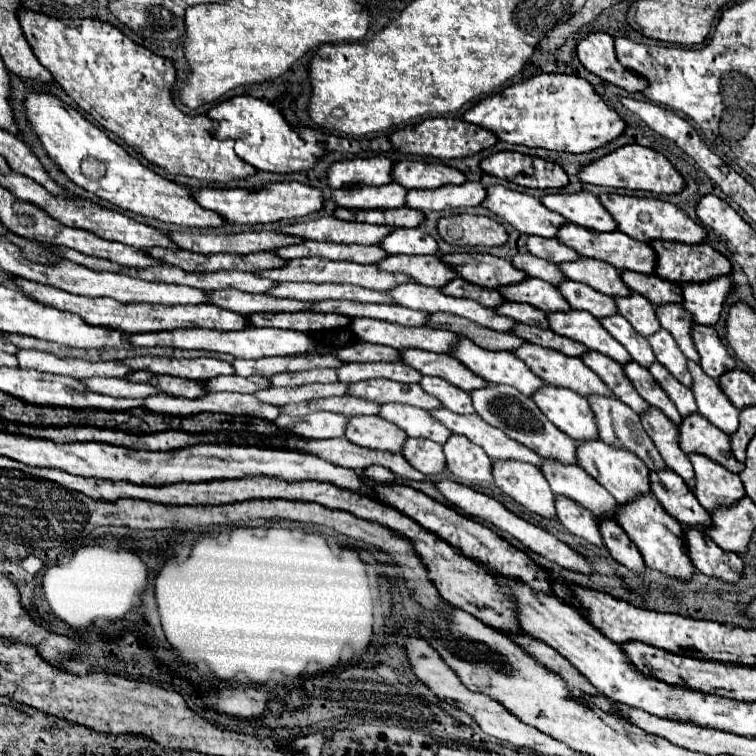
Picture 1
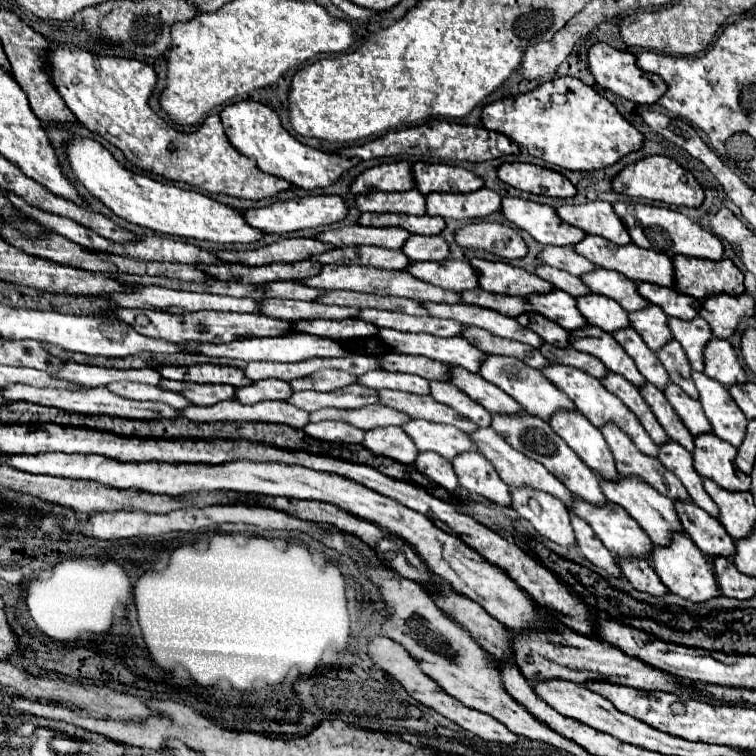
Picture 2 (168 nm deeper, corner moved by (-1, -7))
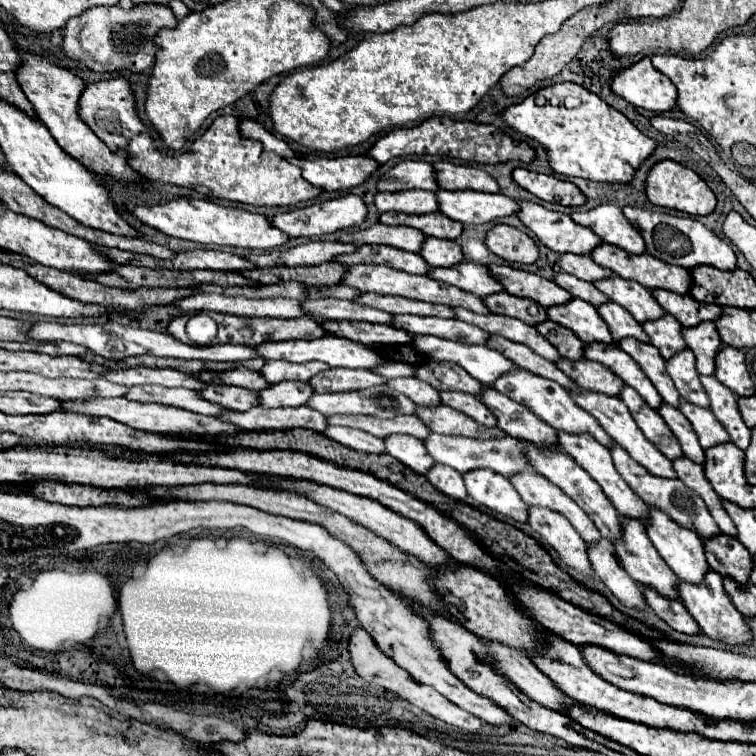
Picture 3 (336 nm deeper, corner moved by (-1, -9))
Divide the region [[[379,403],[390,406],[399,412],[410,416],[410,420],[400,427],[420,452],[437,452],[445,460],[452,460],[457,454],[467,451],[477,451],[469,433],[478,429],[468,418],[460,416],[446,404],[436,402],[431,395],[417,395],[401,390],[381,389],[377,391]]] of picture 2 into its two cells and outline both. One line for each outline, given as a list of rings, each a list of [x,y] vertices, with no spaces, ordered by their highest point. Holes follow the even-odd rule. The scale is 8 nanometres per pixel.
[[[381,389],[377,391],[379,403],[390,406],[410,416],[410,419],[450,424],[465,433],[478,429],[468,418],[460,416],[446,404],[436,402],[431,395],[417,395],[401,390]]]
[[[410,419],[400,426],[420,452],[437,452],[445,460],[452,460],[457,454],[477,451],[469,433],[456,426]]]

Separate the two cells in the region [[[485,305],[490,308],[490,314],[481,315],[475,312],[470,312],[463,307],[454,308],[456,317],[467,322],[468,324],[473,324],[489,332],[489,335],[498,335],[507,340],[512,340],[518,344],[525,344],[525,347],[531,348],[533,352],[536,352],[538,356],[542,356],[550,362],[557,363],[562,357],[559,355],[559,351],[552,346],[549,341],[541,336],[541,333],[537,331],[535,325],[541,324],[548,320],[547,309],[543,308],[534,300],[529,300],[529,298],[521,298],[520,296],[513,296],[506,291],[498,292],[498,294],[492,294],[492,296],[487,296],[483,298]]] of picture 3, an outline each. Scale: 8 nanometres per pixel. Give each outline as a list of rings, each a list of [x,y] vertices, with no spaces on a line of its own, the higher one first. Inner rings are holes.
[[[506,291],[487,296],[483,298],[483,301],[490,308],[490,313],[509,316],[531,326],[548,320],[546,308],[537,304],[534,300],[513,296]]]
[[[463,307],[454,308],[454,311],[458,319],[478,326],[481,330],[489,332],[489,335],[498,335],[518,344],[525,344],[525,347],[531,348],[538,356],[542,356],[553,363],[562,359],[559,351],[544,336],[541,336],[535,326],[501,314],[481,315],[470,312]]]

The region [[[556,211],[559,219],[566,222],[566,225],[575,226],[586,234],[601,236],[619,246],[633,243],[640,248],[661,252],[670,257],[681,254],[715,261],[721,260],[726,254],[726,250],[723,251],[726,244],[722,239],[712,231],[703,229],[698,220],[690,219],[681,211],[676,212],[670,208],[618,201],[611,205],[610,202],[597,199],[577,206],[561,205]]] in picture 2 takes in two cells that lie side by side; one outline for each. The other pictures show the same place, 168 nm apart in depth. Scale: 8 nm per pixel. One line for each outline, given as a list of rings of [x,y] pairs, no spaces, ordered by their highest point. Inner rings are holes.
[[[597,199],[577,206],[561,205],[556,211],[566,225],[575,226],[586,234],[601,236],[619,246],[632,243],[623,221],[615,214],[610,202]]]
[[[615,202],[612,208],[618,218],[623,221],[625,228],[634,245],[647,250],[654,250],[667,254],[667,256],[689,256],[694,258],[704,258],[706,260],[721,260],[726,254],[723,246],[725,242],[714,235],[712,231],[703,229],[698,220],[690,219],[681,211],[671,210],[670,208],[658,208],[647,204],[634,202]]]

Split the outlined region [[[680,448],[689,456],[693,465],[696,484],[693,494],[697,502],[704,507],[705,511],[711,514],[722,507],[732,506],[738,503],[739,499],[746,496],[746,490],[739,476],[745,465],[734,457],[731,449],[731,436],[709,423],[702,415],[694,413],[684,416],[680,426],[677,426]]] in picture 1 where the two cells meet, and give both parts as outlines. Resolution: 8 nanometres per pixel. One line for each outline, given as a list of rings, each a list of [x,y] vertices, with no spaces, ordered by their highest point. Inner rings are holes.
[[[698,412],[684,416],[677,432],[680,448],[686,455],[705,455],[731,473],[739,474],[744,470],[745,465],[732,453],[731,436],[709,423]]]
[[[690,454],[689,458],[696,476],[693,494],[705,511],[712,514],[746,496],[739,474],[731,473],[705,455]]]

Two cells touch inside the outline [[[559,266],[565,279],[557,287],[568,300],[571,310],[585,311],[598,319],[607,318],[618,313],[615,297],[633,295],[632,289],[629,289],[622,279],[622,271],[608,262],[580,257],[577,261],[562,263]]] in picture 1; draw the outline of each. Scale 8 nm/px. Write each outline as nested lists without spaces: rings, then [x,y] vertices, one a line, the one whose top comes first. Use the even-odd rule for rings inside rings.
[[[580,257],[577,261],[562,263],[559,266],[565,278],[590,285],[600,293],[613,298],[633,295],[632,289],[629,289],[622,279],[622,271],[608,262]]]
[[[565,278],[557,287],[568,300],[571,310],[585,311],[598,319],[618,313],[615,298],[592,289],[590,285]]]

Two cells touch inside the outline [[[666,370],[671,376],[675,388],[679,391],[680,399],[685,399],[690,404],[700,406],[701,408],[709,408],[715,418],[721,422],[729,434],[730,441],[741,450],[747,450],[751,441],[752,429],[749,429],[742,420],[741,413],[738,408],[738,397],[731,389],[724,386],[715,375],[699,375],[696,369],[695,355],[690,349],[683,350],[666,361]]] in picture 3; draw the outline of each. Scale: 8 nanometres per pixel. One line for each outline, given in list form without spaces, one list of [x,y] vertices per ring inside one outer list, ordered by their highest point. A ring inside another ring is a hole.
[[[690,349],[678,352],[666,361],[666,370],[679,391],[680,399],[685,399],[686,402],[701,408],[710,407],[710,400],[696,369],[695,355]]]
[[[700,375],[700,382],[710,400],[709,410],[725,427],[731,443],[743,451],[747,450],[751,441],[752,429],[749,429],[742,420],[737,394],[719,382],[715,375]]]

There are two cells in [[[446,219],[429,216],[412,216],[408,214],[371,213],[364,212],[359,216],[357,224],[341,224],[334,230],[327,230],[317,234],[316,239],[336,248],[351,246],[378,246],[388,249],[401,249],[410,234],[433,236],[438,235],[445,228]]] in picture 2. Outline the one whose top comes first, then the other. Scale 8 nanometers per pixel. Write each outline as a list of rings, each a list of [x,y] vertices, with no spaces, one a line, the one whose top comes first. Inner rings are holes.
[[[364,212],[357,224],[366,227],[401,227],[410,234],[433,236],[445,228],[446,219],[429,216],[412,216],[408,214]]]
[[[341,224],[334,230],[317,234],[316,239],[336,248],[351,246],[378,246],[388,249],[401,249],[410,232],[401,227],[366,227],[358,224]]]

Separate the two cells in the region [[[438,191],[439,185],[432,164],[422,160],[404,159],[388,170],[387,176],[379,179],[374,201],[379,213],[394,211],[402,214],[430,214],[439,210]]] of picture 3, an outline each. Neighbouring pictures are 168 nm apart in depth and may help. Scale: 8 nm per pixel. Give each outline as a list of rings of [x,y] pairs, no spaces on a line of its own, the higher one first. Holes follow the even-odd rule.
[[[404,159],[388,170],[387,176],[378,181],[378,192],[412,189],[430,190],[436,193],[439,191],[432,164],[422,160]]]
[[[430,190],[378,192],[374,201],[379,213],[394,211],[402,214],[430,214],[439,210],[437,194]]]

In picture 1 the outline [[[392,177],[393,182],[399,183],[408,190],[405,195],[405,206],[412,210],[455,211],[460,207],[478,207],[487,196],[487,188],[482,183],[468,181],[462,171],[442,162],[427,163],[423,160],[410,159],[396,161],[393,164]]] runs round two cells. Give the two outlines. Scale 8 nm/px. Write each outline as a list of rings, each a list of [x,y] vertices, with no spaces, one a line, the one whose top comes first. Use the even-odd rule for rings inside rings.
[[[410,159],[396,161],[392,177],[393,182],[404,186],[405,190],[437,189],[449,184],[463,185],[467,180],[462,171],[451,165]]]
[[[466,180],[463,185],[438,187],[437,189],[408,190],[405,206],[412,210],[428,212],[478,207],[486,199],[487,188],[479,182]]]

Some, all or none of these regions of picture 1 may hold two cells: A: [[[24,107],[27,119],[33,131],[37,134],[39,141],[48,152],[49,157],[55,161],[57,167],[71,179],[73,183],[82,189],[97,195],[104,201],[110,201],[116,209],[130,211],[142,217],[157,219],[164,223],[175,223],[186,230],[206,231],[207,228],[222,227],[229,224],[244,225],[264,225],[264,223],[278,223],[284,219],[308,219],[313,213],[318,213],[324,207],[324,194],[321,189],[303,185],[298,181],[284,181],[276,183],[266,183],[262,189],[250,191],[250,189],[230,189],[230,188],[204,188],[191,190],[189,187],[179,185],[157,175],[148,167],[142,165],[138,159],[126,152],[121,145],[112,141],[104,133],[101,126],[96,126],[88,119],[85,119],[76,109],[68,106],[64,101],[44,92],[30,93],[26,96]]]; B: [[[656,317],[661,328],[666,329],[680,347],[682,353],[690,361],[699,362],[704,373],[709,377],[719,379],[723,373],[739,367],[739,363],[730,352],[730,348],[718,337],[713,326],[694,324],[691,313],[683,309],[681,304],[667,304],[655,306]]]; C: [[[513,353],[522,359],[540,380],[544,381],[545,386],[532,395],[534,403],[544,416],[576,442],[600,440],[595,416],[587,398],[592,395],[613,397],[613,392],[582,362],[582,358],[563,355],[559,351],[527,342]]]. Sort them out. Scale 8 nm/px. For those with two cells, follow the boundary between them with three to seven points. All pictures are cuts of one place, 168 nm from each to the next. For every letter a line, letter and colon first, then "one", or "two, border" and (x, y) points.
A: two, border (193, 190), (192, 195), (197, 202), (205, 208), (215, 210), (227, 221)
B: two, border (694, 324), (691, 328), (691, 338), (698, 353), (699, 361)
C: two, border (545, 384), (569, 388), (586, 398)

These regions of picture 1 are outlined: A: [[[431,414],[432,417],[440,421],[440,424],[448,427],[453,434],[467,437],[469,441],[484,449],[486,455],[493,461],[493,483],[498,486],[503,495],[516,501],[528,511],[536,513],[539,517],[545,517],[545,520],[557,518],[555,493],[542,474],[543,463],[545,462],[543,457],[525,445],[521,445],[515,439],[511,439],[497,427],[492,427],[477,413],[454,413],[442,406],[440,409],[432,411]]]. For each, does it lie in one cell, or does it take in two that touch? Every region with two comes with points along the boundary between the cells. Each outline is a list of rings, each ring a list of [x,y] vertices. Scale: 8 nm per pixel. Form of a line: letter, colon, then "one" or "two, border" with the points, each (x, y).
A: two, border (493, 462), (497, 460), (521, 460), (538, 466), (541, 469)

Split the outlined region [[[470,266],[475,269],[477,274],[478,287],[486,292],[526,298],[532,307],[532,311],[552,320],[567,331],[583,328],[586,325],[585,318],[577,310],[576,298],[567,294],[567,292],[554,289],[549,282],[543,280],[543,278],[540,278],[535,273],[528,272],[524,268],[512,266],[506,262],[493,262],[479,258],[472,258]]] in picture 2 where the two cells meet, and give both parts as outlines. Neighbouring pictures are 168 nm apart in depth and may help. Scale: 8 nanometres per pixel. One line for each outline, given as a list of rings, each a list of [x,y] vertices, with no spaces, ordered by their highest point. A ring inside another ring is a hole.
[[[472,258],[470,266],[477,274],[478,287],[486,292],[526,298],[530,294],[544,294],[554,289],[535,273],[506,262]]]
[[[551,289],[544,294],[530,294],[526,297],[532,311],[545,316],[567,331],[583,328],[585,318],[577,310],[576,298],[558,289]]]

